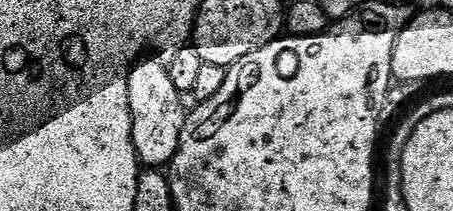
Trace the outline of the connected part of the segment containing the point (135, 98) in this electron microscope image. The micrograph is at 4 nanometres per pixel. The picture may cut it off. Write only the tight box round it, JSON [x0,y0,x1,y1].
[128,56,188,168]

